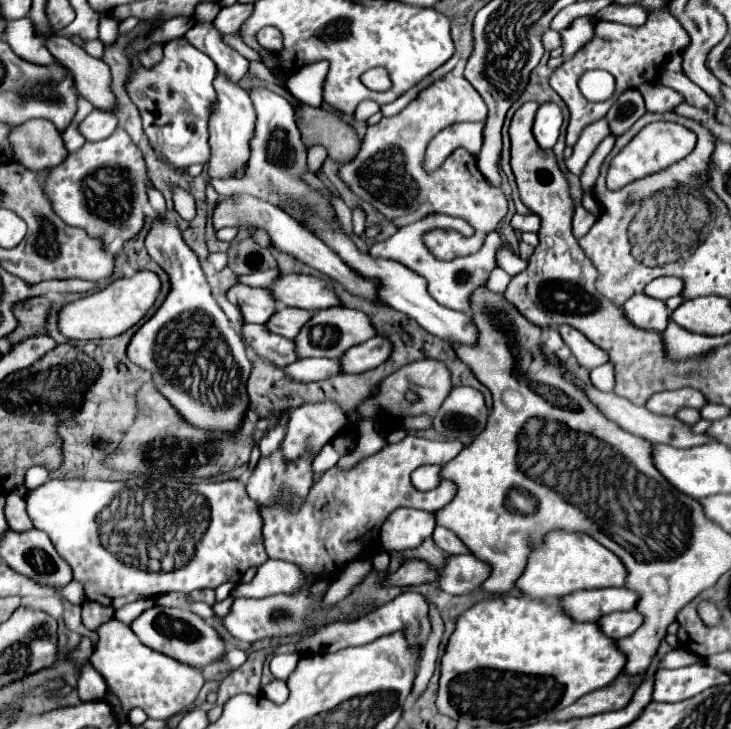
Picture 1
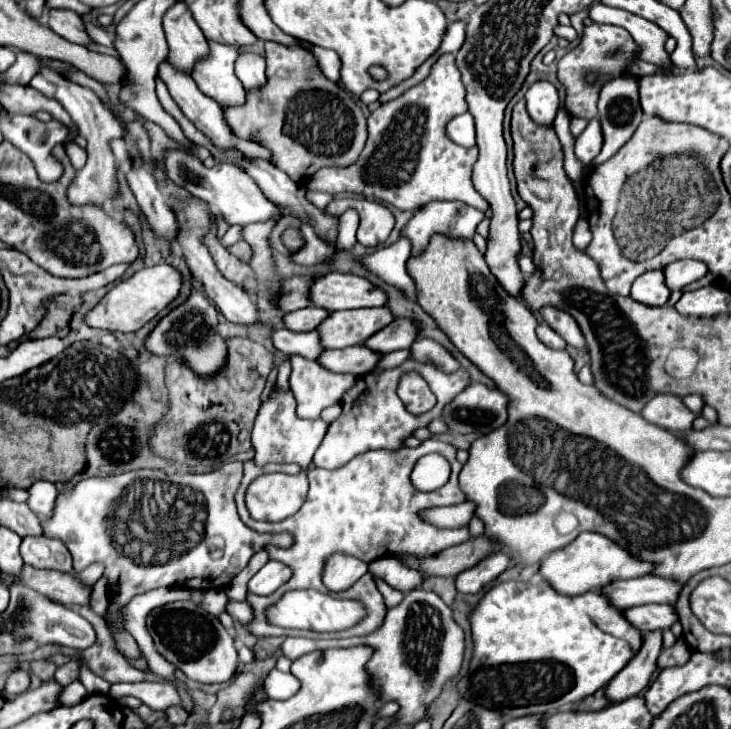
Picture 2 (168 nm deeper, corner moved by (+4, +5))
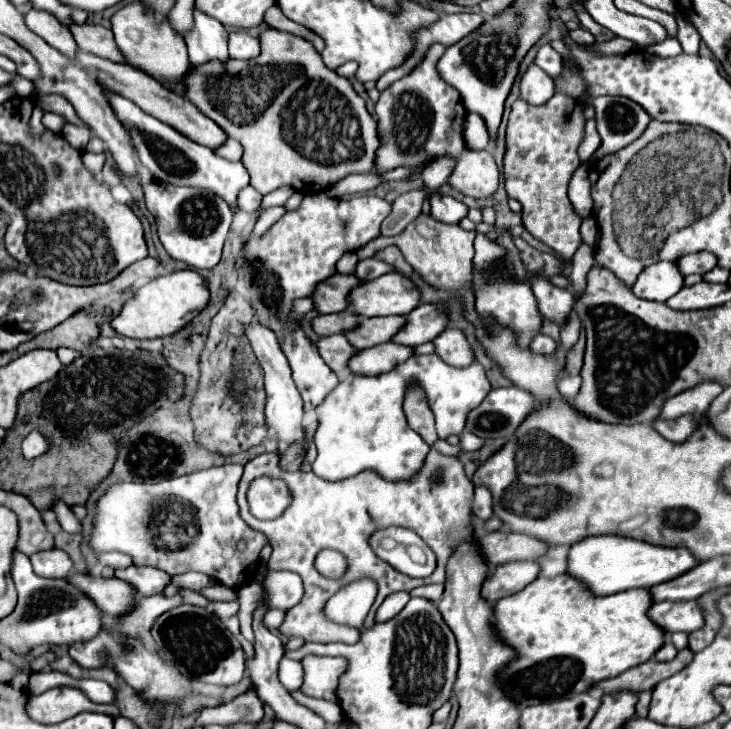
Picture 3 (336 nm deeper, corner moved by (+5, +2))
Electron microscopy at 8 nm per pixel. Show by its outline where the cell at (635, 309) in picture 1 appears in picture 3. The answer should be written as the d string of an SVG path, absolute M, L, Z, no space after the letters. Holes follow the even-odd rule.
M657 262L639 274L633 286L633 294L643 300L667 302L681 288L683 288L683 276L679 276L679 270L675 268L675 264Z

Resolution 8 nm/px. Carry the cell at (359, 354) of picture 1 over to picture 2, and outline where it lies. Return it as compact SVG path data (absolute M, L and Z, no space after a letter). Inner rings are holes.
M400 317L400 319L394 319L388 327L378 331L376 335L372 335L364 345L378 353L410 349L410 345L418 339L416 329L420 329L420 325L416 325L416 321L408 321L406 317Z

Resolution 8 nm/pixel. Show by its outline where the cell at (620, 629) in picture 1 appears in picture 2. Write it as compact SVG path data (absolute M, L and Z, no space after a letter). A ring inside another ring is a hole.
M640 605L626 609L624 615L634 627L642 631L666 631L680 619L676 607L672 605Z

